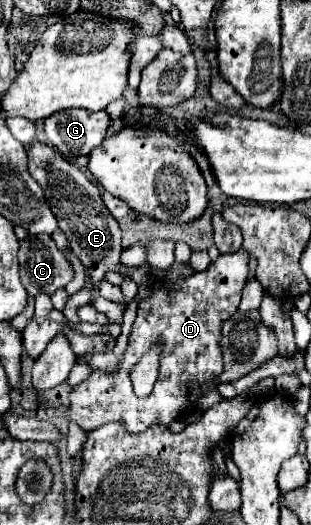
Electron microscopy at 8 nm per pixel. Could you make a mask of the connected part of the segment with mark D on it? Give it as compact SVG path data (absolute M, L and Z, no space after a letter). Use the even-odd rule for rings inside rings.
M237 250L233 254L221 254L209 264L207 270L195 272L185 280L169 282L149 276L145 284L139 284L139 292L135 296L137 318L129 334L127 350L123 352L113 374L93 370L87 380L73 386L69 394L67 420L87 432L97 430L107 422L123 422L125 430L139 434L155 424L169 426L177 420L177 416L191 412L197 398L201 398L205 390L217 388L215 378L223 370L219 350L221 324L239 308L241 290L249 272L247 260L249 254L245 250ZM157 344L163 346L159 358L159 378L153 392L145 400L137 400L129 372L139 362L139 356Z

